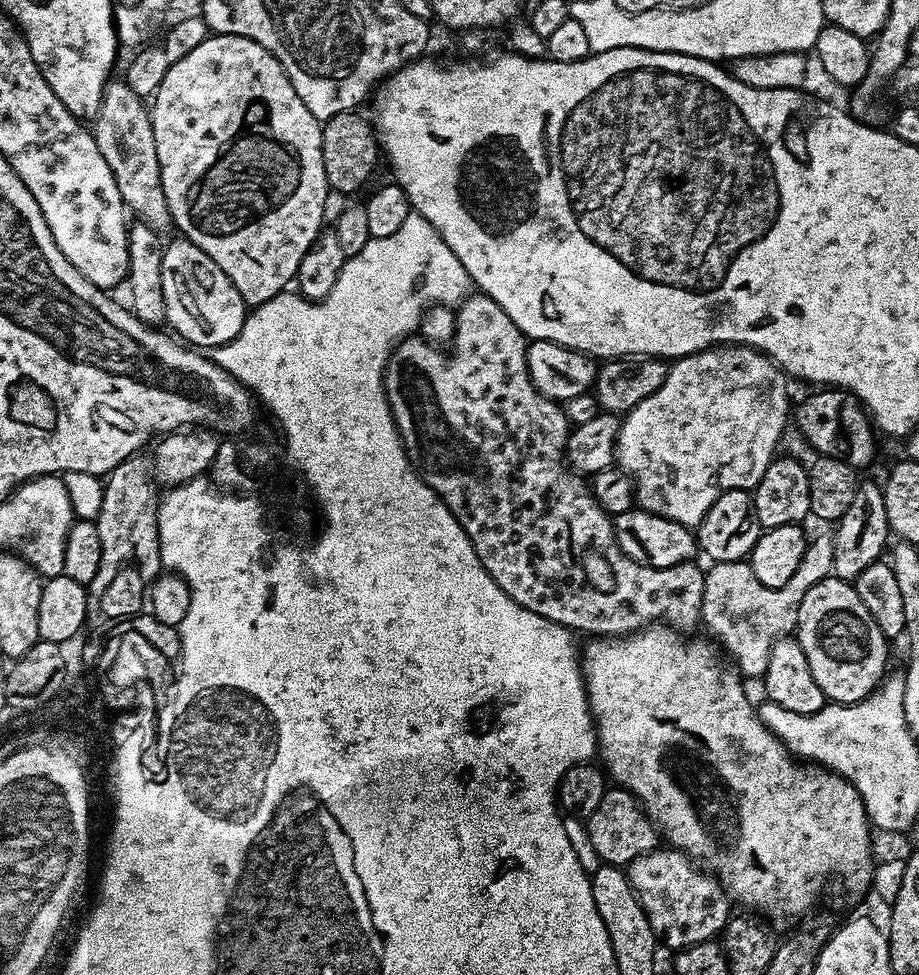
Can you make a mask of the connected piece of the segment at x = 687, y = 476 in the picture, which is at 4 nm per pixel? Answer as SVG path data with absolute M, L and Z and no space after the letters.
M725 344L704 348L689 356L681 356L669 367L666 382L650 394L650 398L642 398L638 406L634 406L620 421L620 433L616 435L615 463L620 471L627 472L634 485L634 500L643 511L653 512L662 518L670 518L682 526L695 529L702 522L706 510L714 506L714 502L726 490L735 488L755 489L756 484L766 474L770 462L777 455L776 447L780 444L780 435L784 432L784 423L790 420L790 404L788 408L788 383L789 377L774 363L765 352L759 348L747 348L744 344Z

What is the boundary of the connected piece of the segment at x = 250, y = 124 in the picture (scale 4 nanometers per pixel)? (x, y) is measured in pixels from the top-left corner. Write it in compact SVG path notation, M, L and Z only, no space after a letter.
M209 34L199 42L184 58L166 70L155 95L150 100L150 113L157 147L157 166L160 169L160 180L164 191L172 223L185 240L194 242L198 250L210 254L214 262L234 282L238 294L242 294L245 305L255 306L285 291L295 281L296 271L302 258L316 243L324 224L324 207L328 204L330 189L326 178L326 166L322 166L322 124L306 110L302 98L298 98L298 90L290 82L290 78L282 70L282 66L258 42L241 36L218 36Z

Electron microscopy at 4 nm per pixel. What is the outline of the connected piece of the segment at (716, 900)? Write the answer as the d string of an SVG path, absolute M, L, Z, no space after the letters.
M657 846L653 852L647 852L634 858L634 862L627 864L626 871L630 886L650 922L650 930L654 930L657 941L663 947L665 944L666 947L672 948L671 950L689 948L713 939L727 926L730 919L728 893L711 872L697 866L692 858L685 855L680 849L671 846Z

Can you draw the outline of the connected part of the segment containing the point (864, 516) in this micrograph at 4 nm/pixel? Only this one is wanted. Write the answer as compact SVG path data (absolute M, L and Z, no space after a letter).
M861 479L856 486L854 502L850 502L850 510L842 514L835 528L831 575L837 576L840 580L855 582L858 574L866 570L866 566L870 566L875 560L885 555L890 544L890 529L886 518L883 487L872 480Z

